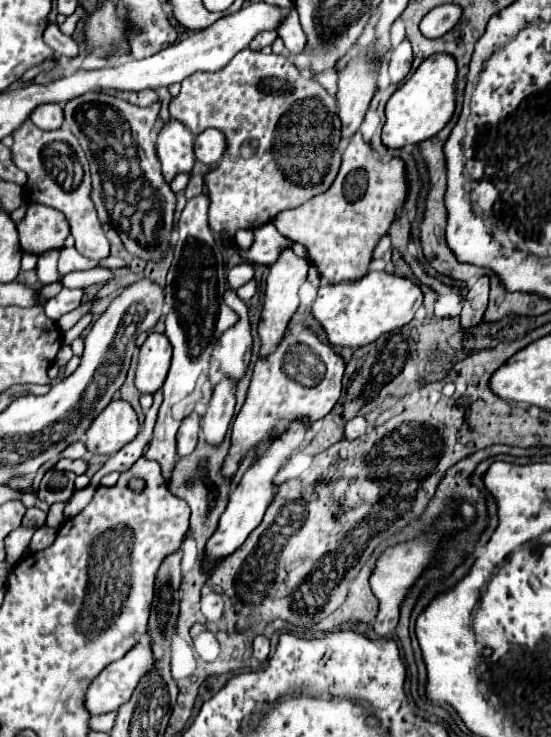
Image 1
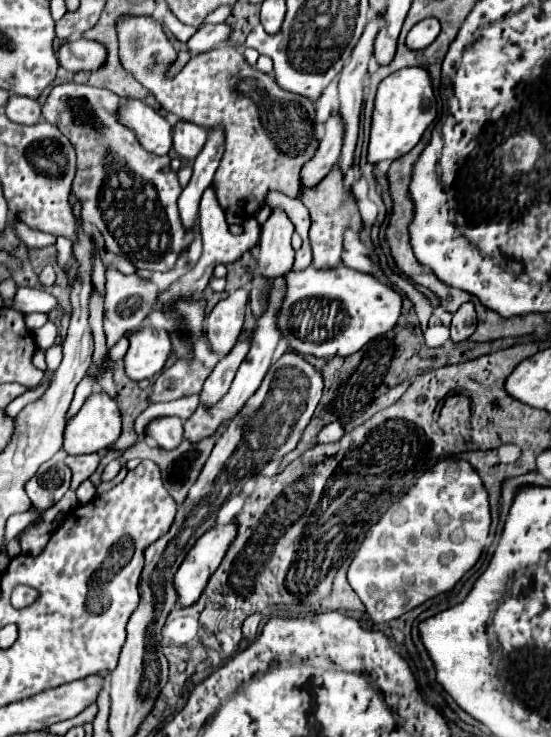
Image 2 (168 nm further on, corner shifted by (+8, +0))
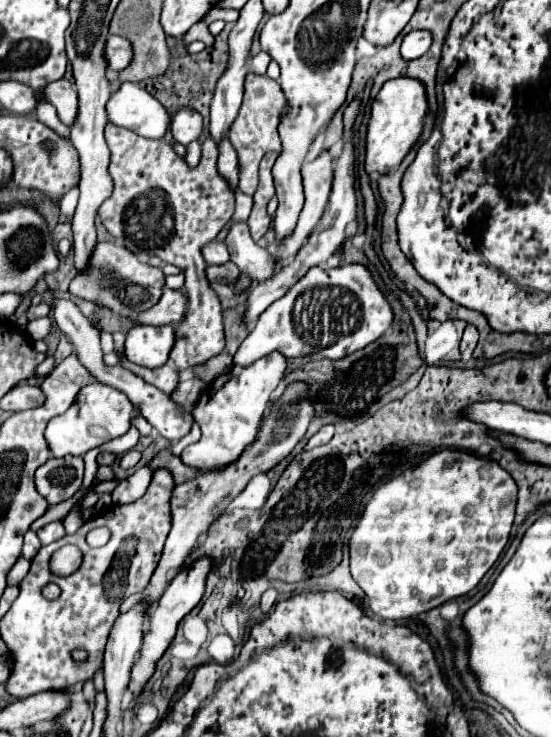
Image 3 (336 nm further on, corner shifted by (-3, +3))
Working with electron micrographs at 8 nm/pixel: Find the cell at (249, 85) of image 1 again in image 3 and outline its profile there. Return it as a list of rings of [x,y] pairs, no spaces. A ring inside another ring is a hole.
[[[249,73],[245,77],[243,105],[239,117],[235,119],[235,125],[231,127],[231,145],[239,157],[239,189],[245,195],[253,195],[257,189],[257,169],[263,155],[269,151],[281,153],[281,137],[277,127],[285,111],[287,111],[287,99],[277,81],[255,73]]]

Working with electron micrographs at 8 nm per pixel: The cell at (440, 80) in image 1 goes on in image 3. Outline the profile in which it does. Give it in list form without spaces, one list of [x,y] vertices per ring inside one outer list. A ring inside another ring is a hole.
[[[397,77],[387,81],[377,99],[371,105],[371,121],[367,129],[367,157],[365,157],[365,171],[373,173],[387,173],[395,169],[413,145],[421,139],[423,133],[423,117],[427,115],[427,89],[425,83],[413,77]]]

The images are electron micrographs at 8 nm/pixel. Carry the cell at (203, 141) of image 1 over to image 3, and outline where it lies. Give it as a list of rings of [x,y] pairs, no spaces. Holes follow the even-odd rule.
[[[183,107],[171,117],[171,133],[177,143],[189,145],[191,141],[197,141],[203,133],[203,117],[191,109]]]

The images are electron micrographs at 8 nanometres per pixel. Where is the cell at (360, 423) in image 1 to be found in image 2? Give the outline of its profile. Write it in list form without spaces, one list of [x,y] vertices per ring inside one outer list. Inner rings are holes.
[[[332,422],[332,424],[324,426],[324,428],[318,432],[316,440],[318,440],[318,442],[334,442],[334,440],[340,440],[342,434],[344,434],[342,424],[340,424],[340,422]]]

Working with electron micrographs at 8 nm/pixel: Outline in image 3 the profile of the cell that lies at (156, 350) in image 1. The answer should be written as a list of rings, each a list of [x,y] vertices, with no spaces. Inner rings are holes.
[[[137,325],[127,333],[125,355],[135,365],[155,369],[169,361],[173,345],[175,345],[175,329],[171,325],[163,327]]]

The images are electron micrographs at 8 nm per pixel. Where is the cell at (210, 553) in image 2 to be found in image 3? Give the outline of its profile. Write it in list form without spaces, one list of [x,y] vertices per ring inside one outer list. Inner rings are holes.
[[[201,555],[199,559],[195,559],[195,565],[181,569],[181,571],[177,573],[177,577],[171,581],[171,585],[167,587],[167,591],[163,593],[159,605],[153,609],[153,613],[151,613],[151,617],[149,617],[149,629],[147,629],[147,633],[145,633],[145,637],[143,637],[141,659],[135,663],[133,673],[131,673],[133,677],[131,677],[131,685],[129,685],[129,689],[131,689],[135,695],[139,695],[139,693],[143,691],[145,683],[147,683],[149,677],[153,675],[153,671],[155,671],[155,663],[157,663],[157,659],[165,653],[165,649],[169,647],[171,639],[175,637],[175,631],[177,631],[179,621],[181,621],[191,609],[195,609],[195,607],[199,605],[199,601],[203,599],[203,593],[205,593],[205,581],[207,581],[207,575],[209,575],[211,569],[213,569],[213,563],[215,563],[213,557],[209,557],[209,555]]]

